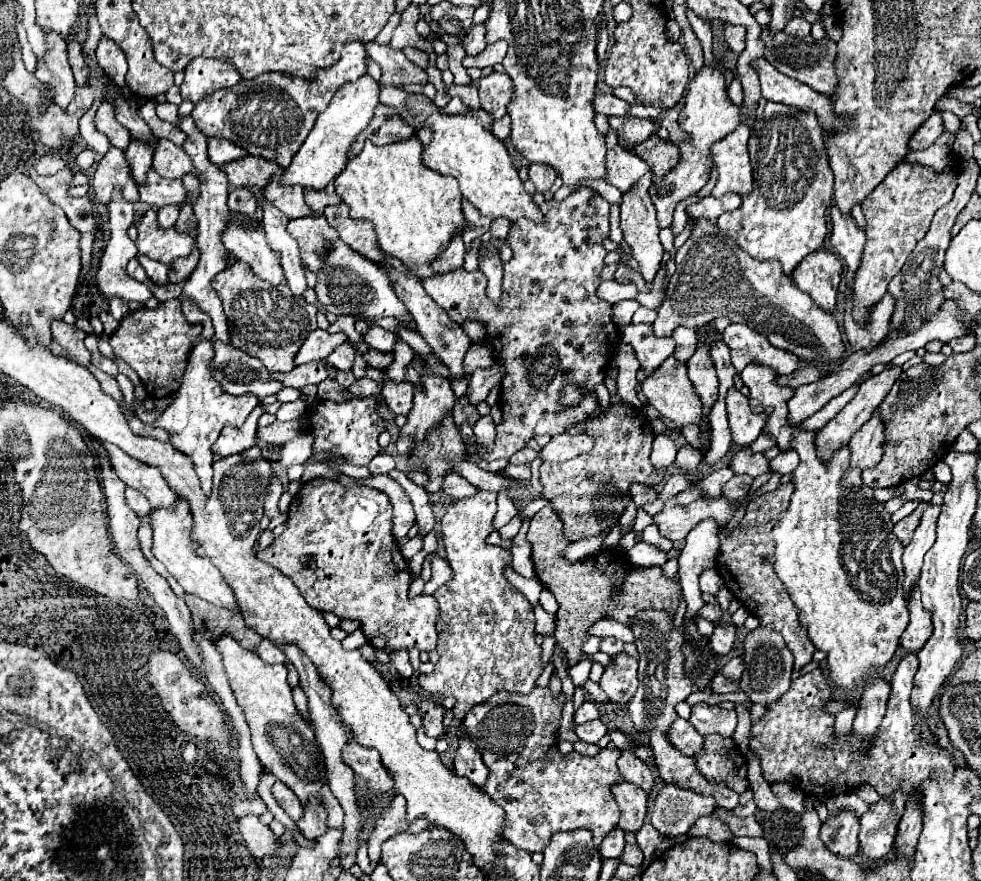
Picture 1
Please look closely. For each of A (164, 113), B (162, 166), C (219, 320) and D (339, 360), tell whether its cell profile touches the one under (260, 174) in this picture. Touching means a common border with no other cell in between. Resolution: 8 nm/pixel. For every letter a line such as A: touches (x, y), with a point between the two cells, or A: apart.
A: apart
B: apart
C: touches (225, 175)
D: apart

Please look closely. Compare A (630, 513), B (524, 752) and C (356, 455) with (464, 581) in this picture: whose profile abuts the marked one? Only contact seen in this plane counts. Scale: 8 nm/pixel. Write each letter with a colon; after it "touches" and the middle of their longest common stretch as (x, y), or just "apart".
A: apart
B: touches (496, 693)
C: apart

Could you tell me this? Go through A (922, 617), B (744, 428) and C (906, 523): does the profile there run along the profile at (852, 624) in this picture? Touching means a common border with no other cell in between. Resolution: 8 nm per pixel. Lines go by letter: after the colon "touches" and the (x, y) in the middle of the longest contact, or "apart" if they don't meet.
A: touches (907, 624)
B: touches (759, 412)
C: touches (896, 537)

